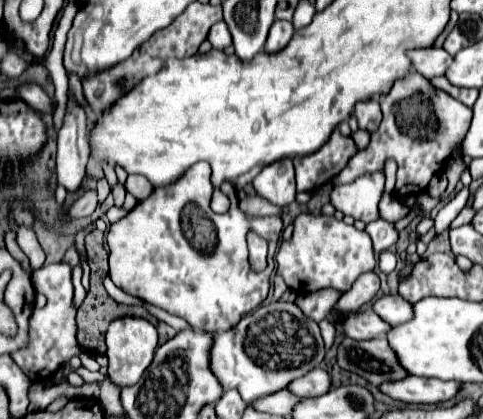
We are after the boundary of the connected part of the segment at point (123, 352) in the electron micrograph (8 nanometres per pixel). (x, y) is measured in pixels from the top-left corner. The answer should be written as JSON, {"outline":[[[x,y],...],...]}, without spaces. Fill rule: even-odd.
{"outline":[[[120,317],[114,319],[108,325],[106,331],[106,345],[108,345],[108,377],[124,387],[124,385],[134,385],[138,383],[138,379],[142,377],[142,373],[146,371],[146,367],[152,363],[156,345],[158,345],[158,333],[156,327],[142,317]]]}

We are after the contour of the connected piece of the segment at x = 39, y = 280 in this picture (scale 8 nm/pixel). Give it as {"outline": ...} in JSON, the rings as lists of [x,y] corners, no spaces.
{"outline":[[[66,263],[44,265],[32,273],[32,283],[36,291],[42,291],[48,297],[48,303],[42,311],[34,311],[34,315],[30,317],[28,345],[12,353],[12,359],[18,363],[24,375],[28,375],[32,383],[38,383],[50,377],[68,359],[80,355],[82,347],[76,341],[76,307],[74,307],[72,279],[70,279],[70,265]]]}

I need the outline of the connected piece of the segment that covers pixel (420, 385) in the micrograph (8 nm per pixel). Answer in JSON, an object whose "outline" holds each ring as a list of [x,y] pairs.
{"outline":[[[404,377],[378,387],[384,395],[404,403],[442,403],[456,395],[456,381],[440,381],[428,377]]]}

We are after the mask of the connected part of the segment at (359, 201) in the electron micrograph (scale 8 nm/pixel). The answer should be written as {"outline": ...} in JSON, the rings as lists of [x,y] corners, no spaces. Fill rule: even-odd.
{"outline":[[[384,171],[364,173],[356,181],[336,185],[330,193],[330,203],[344,215],[352,215],[364,223],[380,217],[378,203],[384,193]]]}

